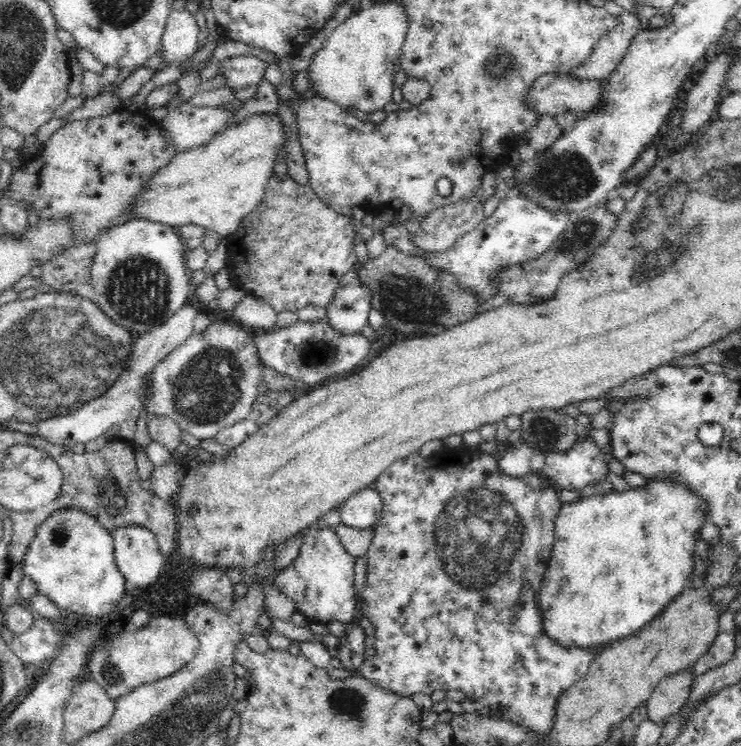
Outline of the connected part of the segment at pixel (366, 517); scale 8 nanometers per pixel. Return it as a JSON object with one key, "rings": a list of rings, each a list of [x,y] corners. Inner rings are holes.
{"rings":[[[372,487],[355,492],[340,505],[342,524],[350,528],[374,528],[382,514],[382,497]]]}

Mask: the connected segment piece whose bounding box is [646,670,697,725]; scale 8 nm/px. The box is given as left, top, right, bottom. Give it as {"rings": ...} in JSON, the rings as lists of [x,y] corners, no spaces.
{"rings":[[[688,670],[662,678],[646,702],[647,719],[662,725],[664,719],[676,715],[689,700],[696,678],[697,675]]]}

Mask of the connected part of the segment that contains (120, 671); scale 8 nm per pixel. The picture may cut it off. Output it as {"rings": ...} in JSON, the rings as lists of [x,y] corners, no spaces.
{"rings":[[[160,616],[140,630],[127,626],[121,633],[107,634],[107,639],[104,636],[102,642],[90,651],[88,672],[91,679],[106,690],[110,699],[118,700],[136,688],[174,675],[190,663],[198,648],[199,640],[184,618]]]}

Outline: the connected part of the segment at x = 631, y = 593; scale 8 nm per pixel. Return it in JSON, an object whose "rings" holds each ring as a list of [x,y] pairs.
{"rings":[[[648,478],[646,486],[630,488],[628,491],[612,491],[600,495],[581,498],[577,502],[564,503],[555,522],[555,541],[548,566],[548,574],[544,575],[538,591],[537,603],[541,612],[543,629],[546,636],[566,648],[588,648],[596,644],[611,641],[640,632],[649,622],[652,622],[683,590],[690,585],[689,576],[693,573],[695,537],[701,535],[700,530],[707,520],[707,502],[696,496],[677,480],[663,478]]]}

